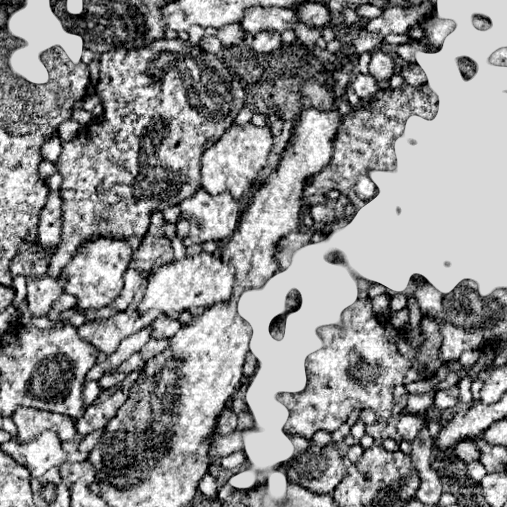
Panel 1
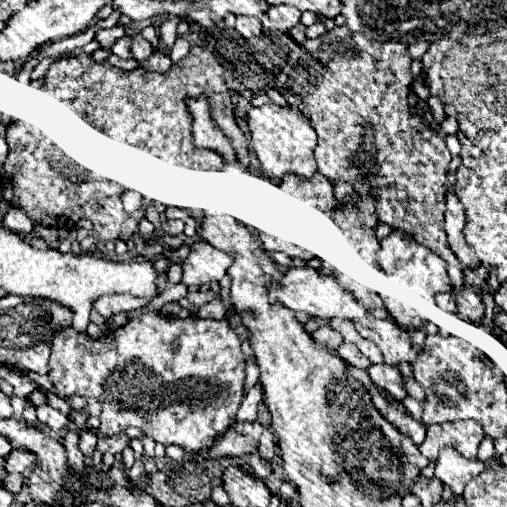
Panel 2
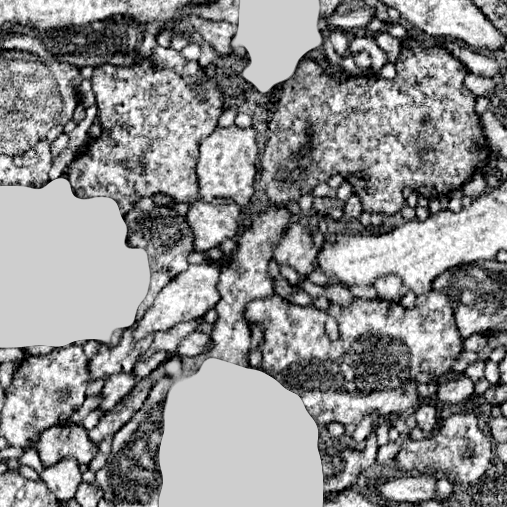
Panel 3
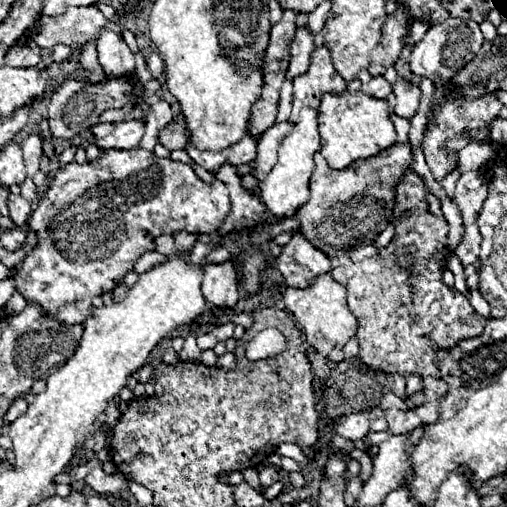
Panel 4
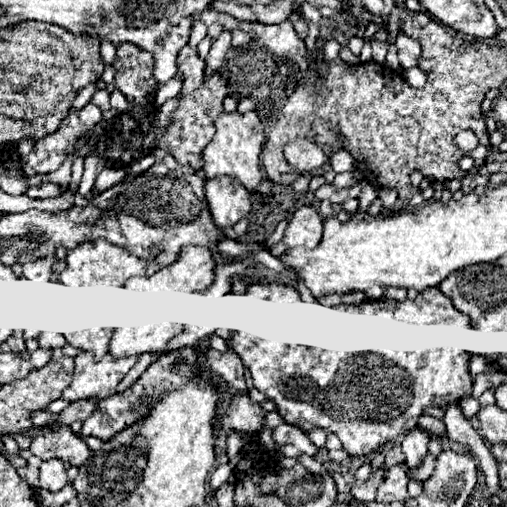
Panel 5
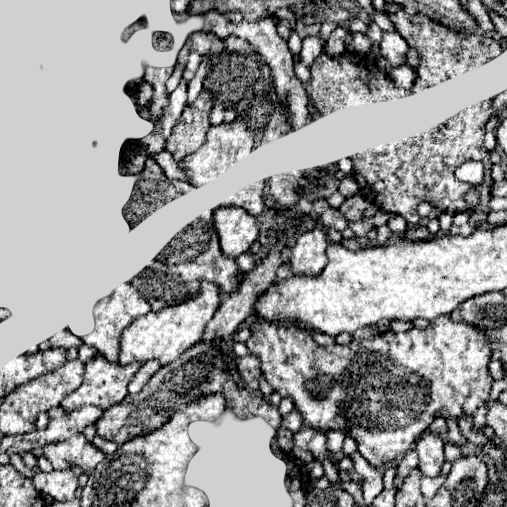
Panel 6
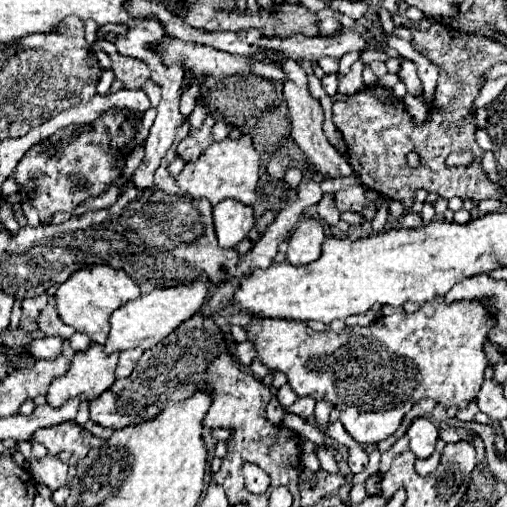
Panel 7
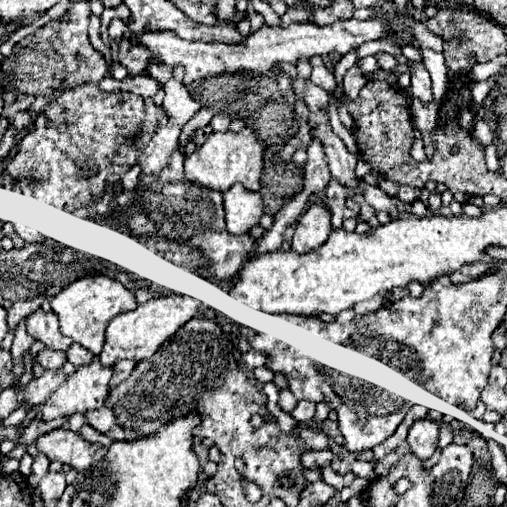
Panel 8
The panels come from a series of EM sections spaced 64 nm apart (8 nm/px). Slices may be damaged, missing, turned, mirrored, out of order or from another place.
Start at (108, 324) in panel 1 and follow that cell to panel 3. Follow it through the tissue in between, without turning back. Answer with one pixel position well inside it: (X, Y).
(105, 361)

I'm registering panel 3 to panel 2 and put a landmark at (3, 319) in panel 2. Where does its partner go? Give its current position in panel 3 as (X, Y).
(495, 281)

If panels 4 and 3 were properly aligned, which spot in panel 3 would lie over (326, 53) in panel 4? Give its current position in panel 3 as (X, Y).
(85, 384)

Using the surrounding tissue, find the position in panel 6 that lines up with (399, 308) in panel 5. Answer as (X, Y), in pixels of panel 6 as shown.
(406, 337)

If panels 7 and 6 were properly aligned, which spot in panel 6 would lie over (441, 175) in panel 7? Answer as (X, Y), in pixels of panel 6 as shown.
(449, 187)

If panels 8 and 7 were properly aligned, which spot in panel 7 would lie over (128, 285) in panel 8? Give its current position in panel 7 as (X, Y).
(132, 276)

